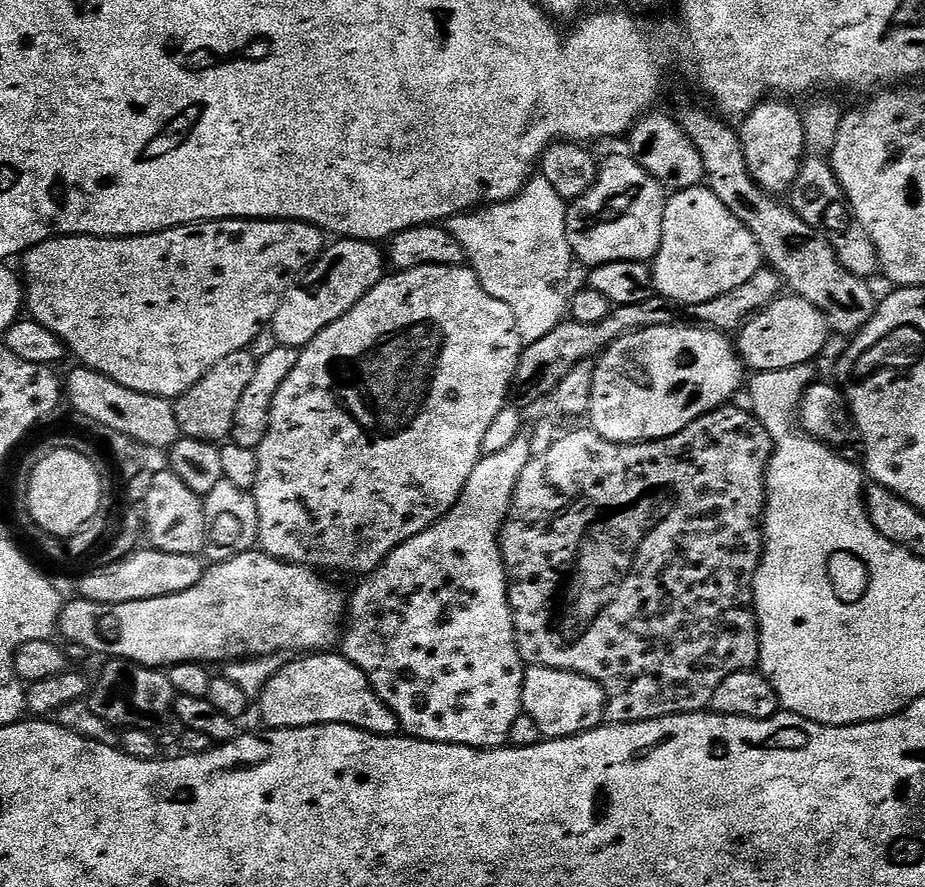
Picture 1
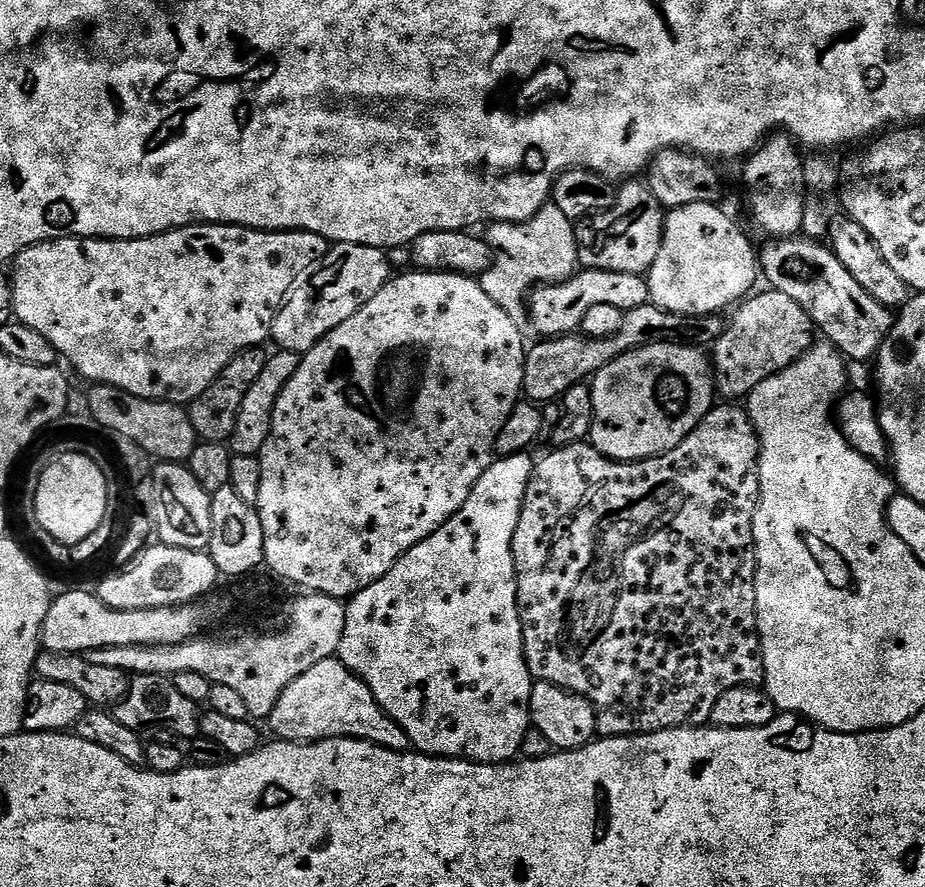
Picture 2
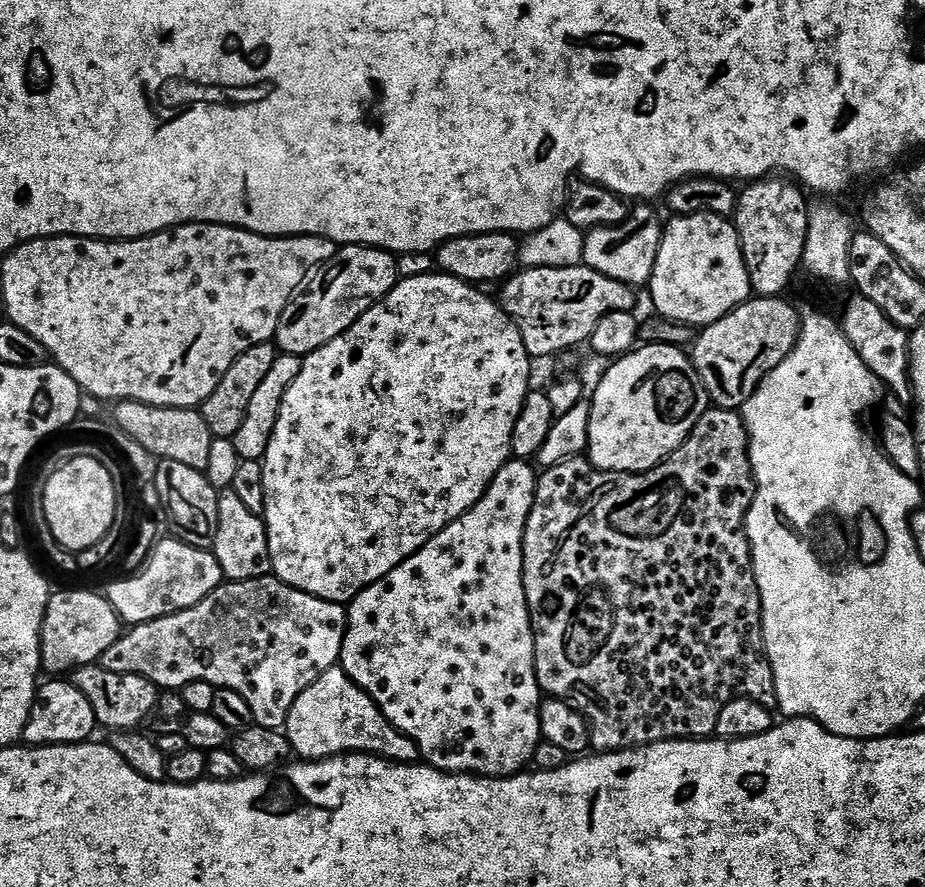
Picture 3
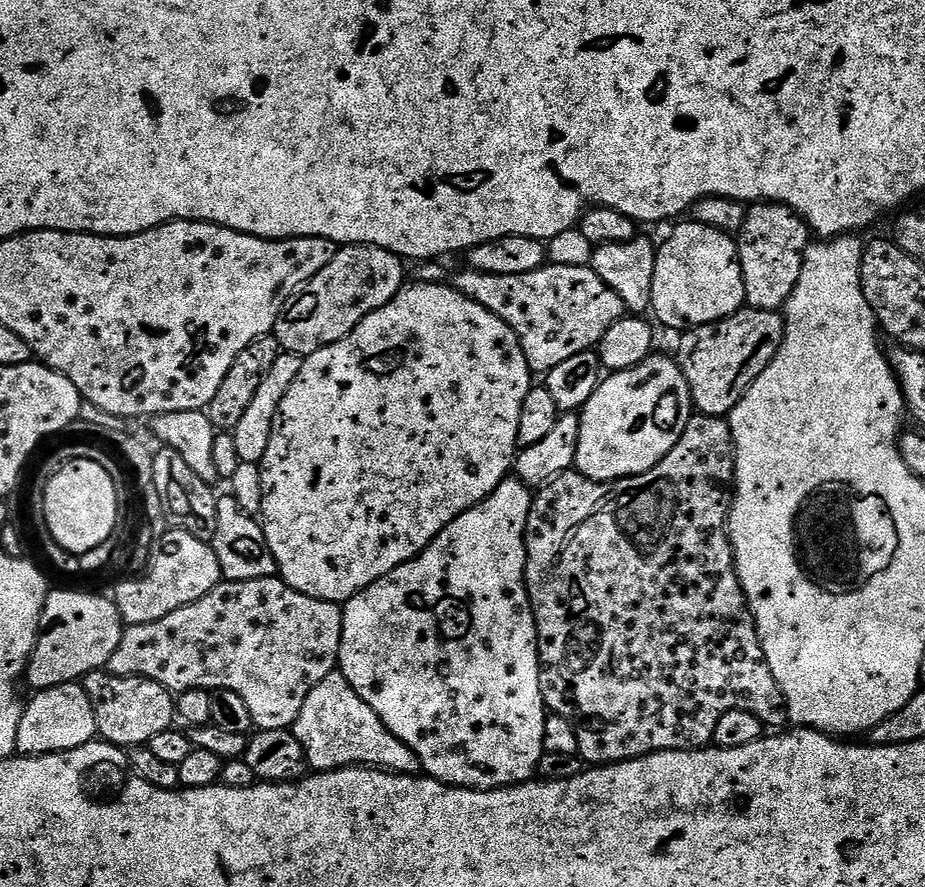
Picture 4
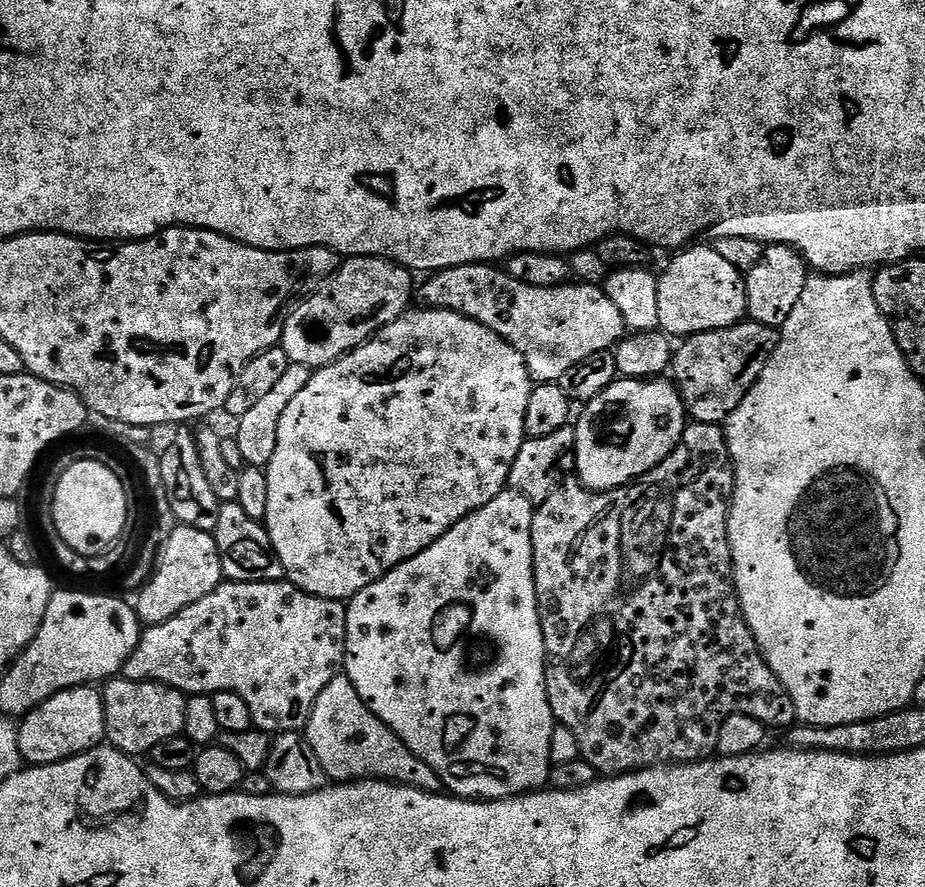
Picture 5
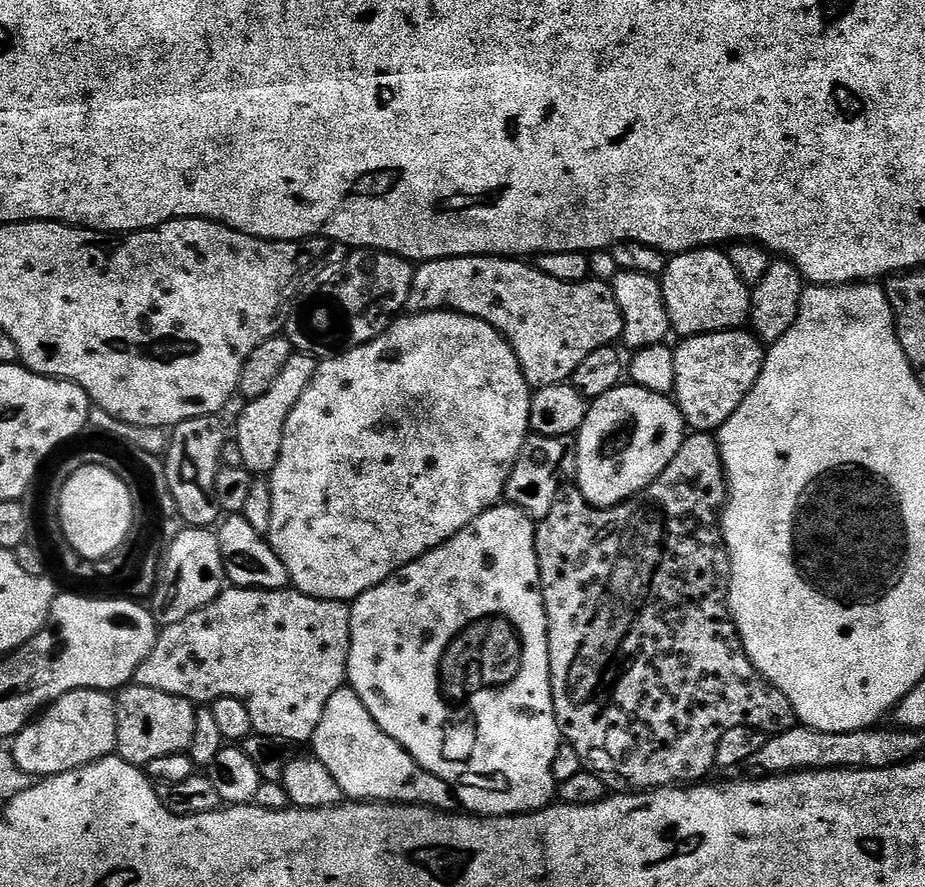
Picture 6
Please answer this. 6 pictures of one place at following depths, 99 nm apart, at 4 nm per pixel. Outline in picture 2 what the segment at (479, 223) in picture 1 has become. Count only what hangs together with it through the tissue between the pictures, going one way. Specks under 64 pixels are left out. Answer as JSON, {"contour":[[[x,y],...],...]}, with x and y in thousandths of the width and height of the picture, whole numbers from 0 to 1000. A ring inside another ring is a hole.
{"contour":[[[596,228],[588,231],[579,242],[562,253],[536,250],[525,263],[529,278],[536,283],[532,297],[518,312],[521,327],[547,349],[547,354],[562,359],[569,352],[569,335],[585,320],[604,320],[624,306],[627,292],[623,276],[621,250]]]}

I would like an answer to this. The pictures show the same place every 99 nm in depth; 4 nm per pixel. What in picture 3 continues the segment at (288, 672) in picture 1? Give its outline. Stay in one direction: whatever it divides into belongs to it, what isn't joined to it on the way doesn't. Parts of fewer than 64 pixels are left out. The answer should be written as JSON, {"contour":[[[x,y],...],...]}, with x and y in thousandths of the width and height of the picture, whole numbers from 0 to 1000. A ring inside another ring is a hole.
{"contour":[[[364,751],[352,755],[314,796],[314,803],[307,815],[306,826],[311,832],[311,842],[320,848],[325,858],[352,857],[356,852],[370,852],[374,848],[397,848],[403,852],[411,852],[414,857],[427,857],[430,861],[449,861],[455,856],[454,847],[442,830],[436,830],[430,822],[412,805],[410,794],[406,794],[391,777],[377,764],[371,753]]]}

